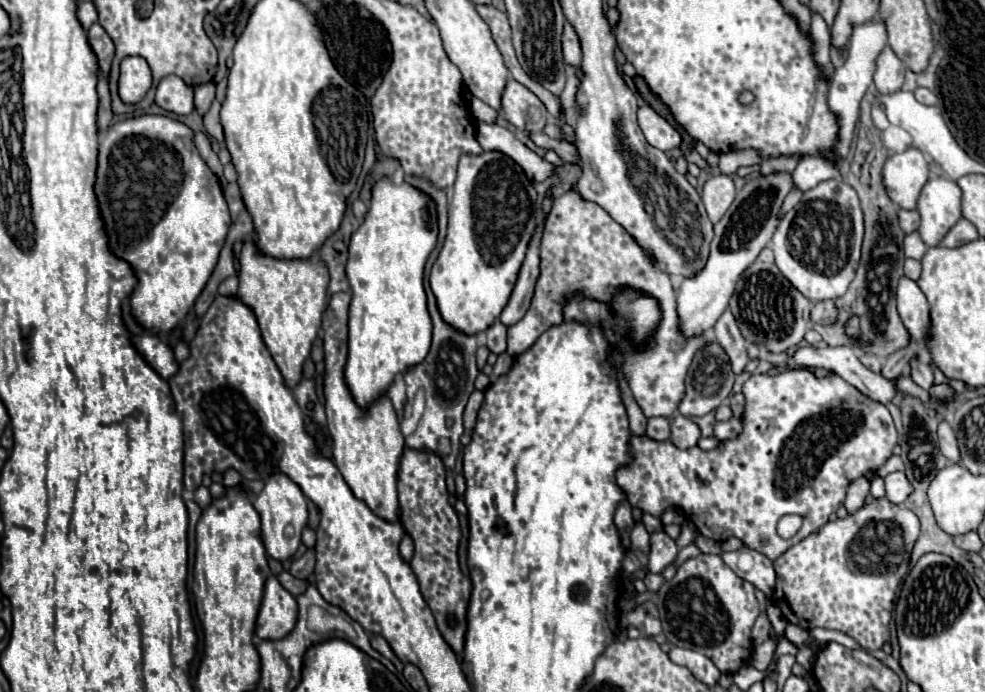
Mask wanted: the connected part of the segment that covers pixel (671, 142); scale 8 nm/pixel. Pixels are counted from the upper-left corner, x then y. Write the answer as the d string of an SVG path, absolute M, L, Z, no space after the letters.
M648 104L638 108L638 126L642 128L648 144L652 144L658 150L674 150L680 148L682 136L676 132L674 126L670 126L662 116L658 116Z

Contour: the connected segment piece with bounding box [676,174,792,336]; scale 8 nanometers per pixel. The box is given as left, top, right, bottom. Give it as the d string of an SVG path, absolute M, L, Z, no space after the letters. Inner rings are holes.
M770 174L746 182L744 188L736 194L728 212L714 226L714 240L710 244L710 256L704 270L680 282L676 312L680 320L680 332L684 332L684 336L696 336L696 332L712 330L714 322L728 308L736 280L772 238L778 226L778 210L790 190L790 174Z

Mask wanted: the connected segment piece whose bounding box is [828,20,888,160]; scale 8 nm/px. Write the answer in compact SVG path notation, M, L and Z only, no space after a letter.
M874 20L874 22L864 24L864 26L856 26L854 34L850 38L850 46L848 46L848 58L846 58L846 62L840 68L836 68L836 72L832 76L832 86L830 86L830 94L828 94L828 106L838 116L838 122L840 122L840 134L838 134L838 146L836 146L836 152L838 152L840 160L844 160L846 154L848 154L848 146L850 146L850 140L852 140L854 124L858 120L860 102L862 102L868 86L872 84L876 56L880 54L880 50L886 44L888 44L886 28L884 28L884 24L880 20Z

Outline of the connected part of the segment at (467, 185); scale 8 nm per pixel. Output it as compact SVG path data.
M500 152L462 156L452 190L448 234L430 272L430 288L446 324L472 336L500 318L534 230L536 190L522 168Z

